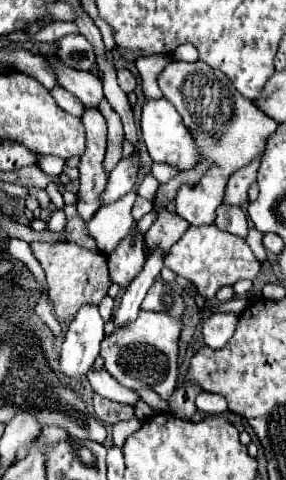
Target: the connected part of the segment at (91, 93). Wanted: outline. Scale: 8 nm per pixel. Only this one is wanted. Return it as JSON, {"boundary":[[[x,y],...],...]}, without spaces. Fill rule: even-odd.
{"boundary":[[[59,60],[51,62],[57,80],[63,88],[67,88],[69,92],[73,92],[85,106],[91,108],[99,108],[99,102],[103,100],[103,84],[101,80],[91,74],[91,72],[81,72],[81,70],[71,70],[67,66],[63,66]]]}

